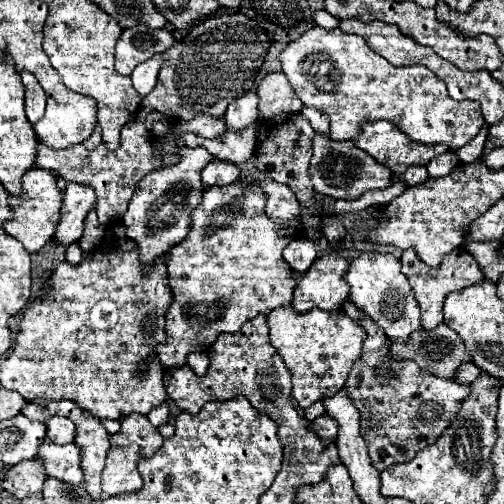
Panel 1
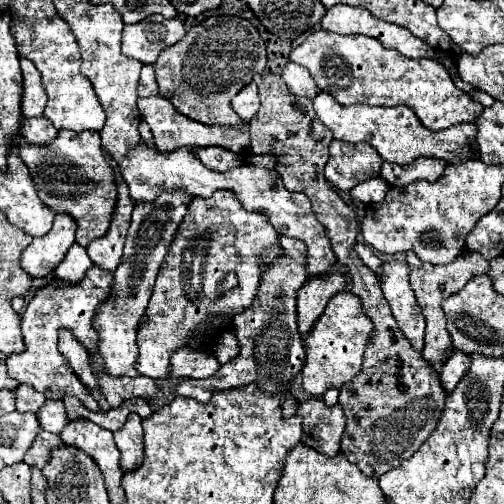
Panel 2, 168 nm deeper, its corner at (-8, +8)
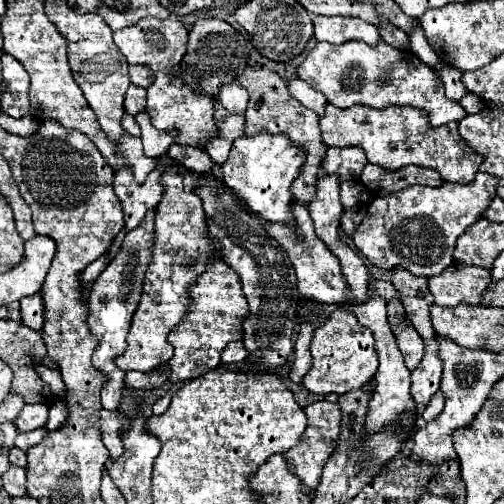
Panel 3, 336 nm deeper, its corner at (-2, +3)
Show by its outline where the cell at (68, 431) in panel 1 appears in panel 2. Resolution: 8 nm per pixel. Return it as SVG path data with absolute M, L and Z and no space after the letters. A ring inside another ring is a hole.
M46 400L44 408L40 408L38 416L40 416L42 430L48 430L52 434L60 434L66 428L66 424L70 422L62 400Z

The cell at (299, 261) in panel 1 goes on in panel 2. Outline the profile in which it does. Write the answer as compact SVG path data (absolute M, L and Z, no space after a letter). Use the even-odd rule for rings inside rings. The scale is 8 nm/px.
M288 236L280 238L280 246L284 248L284 260L272 268L272 272L264 274L264 284L260 284L260 292L256 294L256 300L252 302L252 308L248 312L242 312L240 316L232 318L232 328L240 344L240 354L220 366L216 376L206 378L206 380L194 380L194 378L184 378L178 384L176 394L194 398L198 402L208 402L214 392L230 390L230 388L240 388L250 382L256 382L262 392L268 394L282 394L282 416L290 418L298 410L298 400L290 392L290 382L292 378L302 370L306 352L302 344L302 336L298 332L296 324L296 292L300 286L308 280L306 272L306 244Z

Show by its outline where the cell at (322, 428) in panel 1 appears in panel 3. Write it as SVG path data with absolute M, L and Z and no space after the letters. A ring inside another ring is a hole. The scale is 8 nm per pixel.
M316 401L316 403L312 403L312 405L308 405L308 407L304 409L304 413L306 413L306 417L308 417L306 431L302 433L300 441L298 441L294 447L290 447L290 449L286 451L284 457L286 457L286 461L288 461L288 469L290 469L294 475L298 475L300 481L304 483L304 487L306 487L304 493L306 493L306 495L314 495L314 493L316 493L316 487L318 487L318 481L320 481L320 477L322 477L322 469L324 469L328 457L332 455L334 445L336 445L336 441L338 441L338 437L340 437L342 413L340 413L340 405L338 405L338 403L328 403L328 401Z

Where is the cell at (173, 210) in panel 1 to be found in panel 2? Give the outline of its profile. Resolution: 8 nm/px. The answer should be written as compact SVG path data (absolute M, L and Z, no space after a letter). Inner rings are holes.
M162 190L154 202L138 202L134 206L130 230L128 230L126 244L124 244L124 256L122 256L120 266L114 272L112 296L100 306L100 312L94 320L96 330L100 334L98 346L100 346L100 354L104 360L104 368L108 368L112 376L136 376L138 374L138 370L134 368L138 360L138 346L136 346L138 322L142 318L142 312L148 306L154 280L160 272L166 250L172 244L172 238L176 236L180 220L184 220L188 212L190 200L192 196L186 190L176 190L176 192Z

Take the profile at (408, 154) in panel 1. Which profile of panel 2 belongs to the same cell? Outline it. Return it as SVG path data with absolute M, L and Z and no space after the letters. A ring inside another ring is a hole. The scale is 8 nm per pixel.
M320 92L312 102L322 124L328 130L332 130L336 140L368 142L370 146L378 150L378 154L386 162L404 166L420 156L428 156L428 158L442 158L448 164L456 164L460 160L480 157L476 144L476 132L478 132L476 124L458 124L446 130L432 132L420 124L420 120L410 108L404 108L404 106L392 106L392 108L376 108L376 106L366 106L366 104L340 106L328 92Z

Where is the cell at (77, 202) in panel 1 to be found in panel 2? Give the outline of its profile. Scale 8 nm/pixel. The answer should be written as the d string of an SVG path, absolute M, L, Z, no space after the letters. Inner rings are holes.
M56 214L52 230L42 238L34 238L22 254L22 268L34 278L48 276L60 264L64 252L74 244L76 228L78 226L70 214Z

